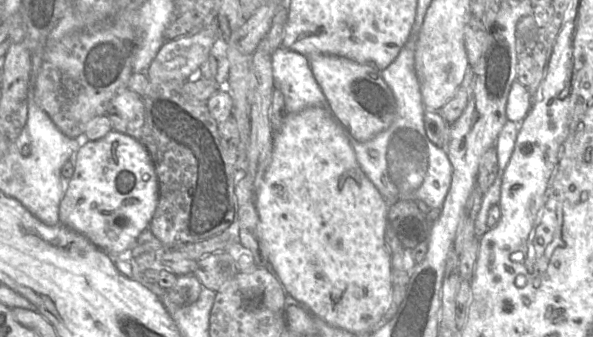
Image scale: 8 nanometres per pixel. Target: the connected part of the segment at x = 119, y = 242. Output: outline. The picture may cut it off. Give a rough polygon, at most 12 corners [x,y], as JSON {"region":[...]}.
{"region":[[111,130],[82,145],[59,224],[109,255],[149,228],[147,149]]}

